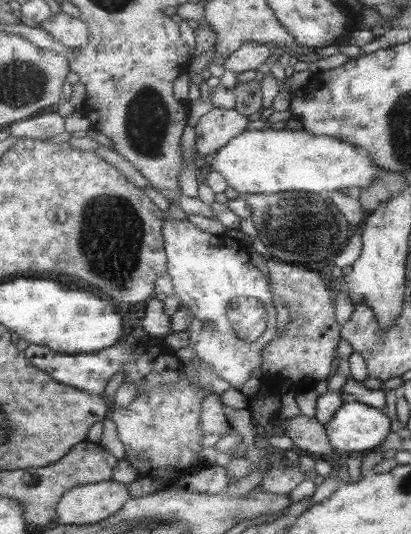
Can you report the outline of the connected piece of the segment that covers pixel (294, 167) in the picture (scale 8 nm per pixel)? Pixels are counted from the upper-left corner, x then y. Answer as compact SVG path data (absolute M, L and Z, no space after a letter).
M285 128L244 131L216 152L212 168L213 171L221 172L240 196L278 194L284 191L308 191L327 195L344 188L368 188L386 170L366 149L331 136L316 136L305 129L292 131Z

